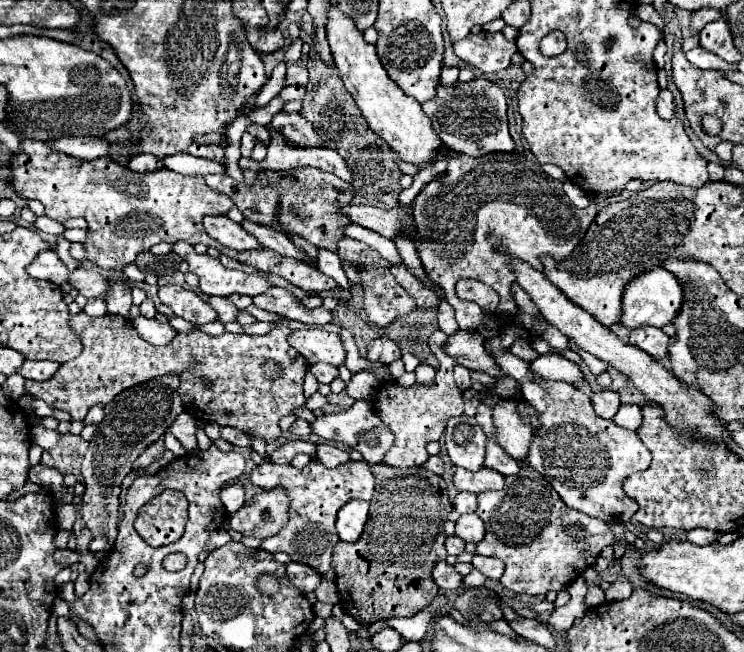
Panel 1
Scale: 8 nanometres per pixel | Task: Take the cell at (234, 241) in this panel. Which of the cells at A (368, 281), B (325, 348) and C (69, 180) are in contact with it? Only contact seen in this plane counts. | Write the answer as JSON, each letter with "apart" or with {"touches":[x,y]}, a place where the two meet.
{"A":"apart","B":"apart","C":{"touches":[204,226]}}

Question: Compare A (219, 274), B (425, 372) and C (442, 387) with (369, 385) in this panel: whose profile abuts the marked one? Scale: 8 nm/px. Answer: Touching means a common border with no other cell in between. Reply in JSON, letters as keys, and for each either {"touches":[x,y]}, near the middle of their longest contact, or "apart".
{"A":"apart","B":"apart","C":{"touches":[373,391]}}

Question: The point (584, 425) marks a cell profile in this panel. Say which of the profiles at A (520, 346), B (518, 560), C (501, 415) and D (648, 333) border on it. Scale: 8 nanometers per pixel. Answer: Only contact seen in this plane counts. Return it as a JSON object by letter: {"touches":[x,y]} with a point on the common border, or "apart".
{"A":{"touches":[518,356]},"B":{"touches":[563,500]},"C":{"touches":[530,444]},"D":"apart"}

